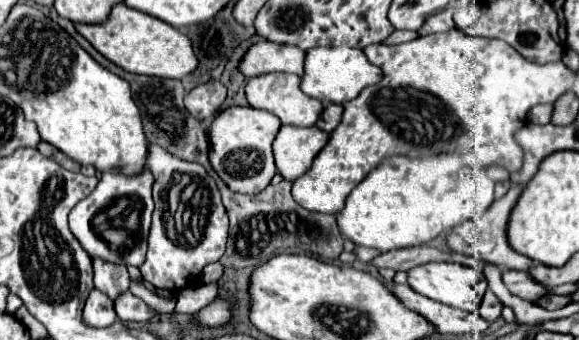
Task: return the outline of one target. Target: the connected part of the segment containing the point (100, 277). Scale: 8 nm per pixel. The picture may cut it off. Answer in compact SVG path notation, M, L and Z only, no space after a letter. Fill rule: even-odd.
M100 257L92 259L94 263L94 287L106 293L110 299L114 299L118 293L128 291L130 275L126 271L126 265L110 263Z

